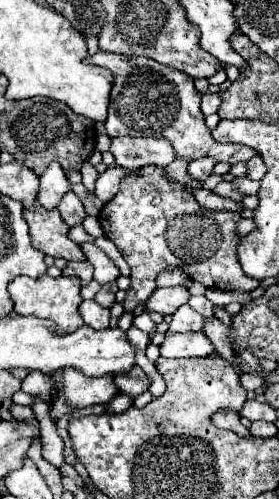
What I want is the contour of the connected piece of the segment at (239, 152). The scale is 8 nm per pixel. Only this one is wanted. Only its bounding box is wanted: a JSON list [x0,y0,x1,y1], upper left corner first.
[86,53,258,163]

